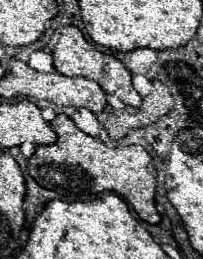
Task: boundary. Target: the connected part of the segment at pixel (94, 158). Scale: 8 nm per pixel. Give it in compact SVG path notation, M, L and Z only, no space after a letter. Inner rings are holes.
M58 113L50 125L56 131L58 141L54 145L38 145L36 153L28 159L28 173L38 185L56 191L60 197L68 201L96 199L98 195L112 191L128 199L140 215L140 219L148 223L160 223L162 217L154 205L156 171L152 165L152 157L144 147L110 147L100 139L82 133L74 125L74 121L70 121L70 117L64 113Z

